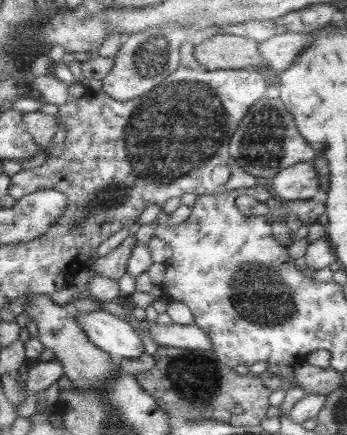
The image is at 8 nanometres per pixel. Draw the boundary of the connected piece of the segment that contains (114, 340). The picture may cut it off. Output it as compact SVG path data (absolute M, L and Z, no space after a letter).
M102 309L78 312L75 318L86 338L110 355L114 365L117 366L122 359L134 359L144 353L140 336L126 320L120 320Z

